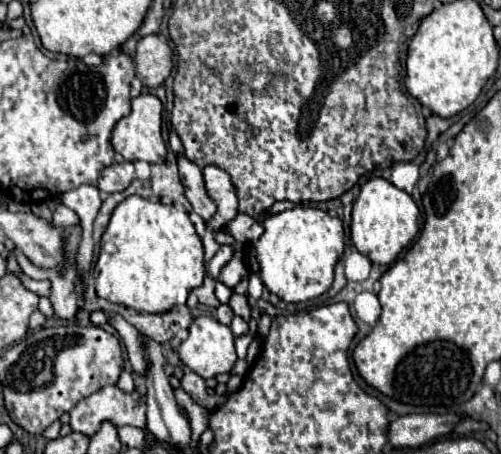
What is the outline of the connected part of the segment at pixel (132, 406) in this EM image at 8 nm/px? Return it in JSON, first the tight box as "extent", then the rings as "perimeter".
{"extent":[72,385,144,435],"perimeter":[[[116,385],[104,387],[100,393],[80,401],[72,411],[72,431],[94,435],[100,423],[110,421],[116,427],[144,427],[144,395],[138,391],[122,393]]]}

